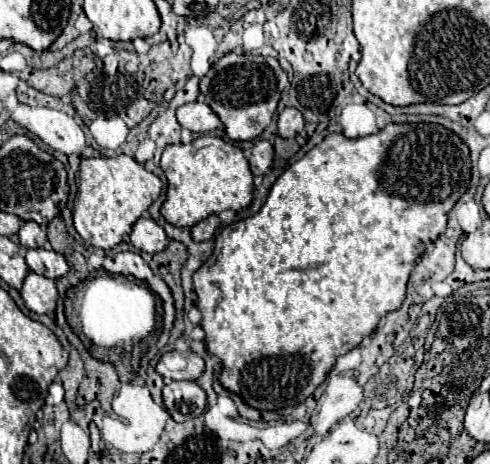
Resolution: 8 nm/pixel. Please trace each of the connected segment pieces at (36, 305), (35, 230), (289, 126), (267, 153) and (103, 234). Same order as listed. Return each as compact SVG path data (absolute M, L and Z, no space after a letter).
M29 272L29 276L23 282L21 296L25 300L25 306L35 314L49 314L57 306L57 286L55 280L47 276L39 276L35 272Z
M23 222L17 236L23 248L41 248L47 242L47 234L41 230L37 222Z
M285 108L279 114L279 136L281 138L295 138L303 128L305 128L305 120L297 108Z
M257 140L249 156L253 176L265 176L271 162L273 162L273 144L269 140Z
M119 154L115 158L83 158L79 170L79 192L73 206L75 230L95 248L115 248L125 236L131 234L133 224L159 196L161 186L161 180L137 164L131 156Z

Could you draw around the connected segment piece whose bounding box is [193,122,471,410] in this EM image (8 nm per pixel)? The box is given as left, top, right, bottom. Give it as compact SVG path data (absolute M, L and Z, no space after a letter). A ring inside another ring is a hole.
M391 122L391 124L387 124L383 130L379 130L377 134L363 136L363 138L347 138L347 136L343 136L343 134L327 134L321 144L317 144L313 150L309 150L301 160L297 160L293 166L289 166L289 168L277 178L277 182L273 184L273 188L271 188L271 192L269 192L269 196L267 196L267 202L263 204L263 208L261 208L257 214L253 214L253 216L249 216L249 218L245 218L245 220L239 220L239 222L235 222L235 224L225 226L225 228L215 236L215 250L213 250L211 258L193 274L193 284L195 284L195 294L197 294L197 308L199 308L201 314L203 314L201 326L203 326L203 330L205 330L207 350L209 350L211 354L215 354L215 356L223 362L223 372L221 372L221 378L219 378L221 384L223 384L227 390L239 394L249 406L259 408L259 410L279 410L279 408L281 408L281 386L283 386L283 408L285 408L285 406L299 404L299 402L305 402L305 398L309 398L309 396L313 394L313 390L315 390L315 388L325 380L325 376L331 372L331 368L335 366L335 360L337 360L339 356L343 356L345 352L349 352L351 348L355 348L357 344L361 344L361 340L363 340L365 336L369 336L369 334L377 328L379 320L381 320L387 312L397 310L397 308L403 304L403 300L405 300L405 286L407 286L409 274L411 274L411 270L413 270L417 258L425 252L425 244L427 244L427 242L433 242L439 234L445 232L445 228L447 228L447 214L449 214L449 210L453 208L453 204L455 204L455 202L465 194L465 190L469 188L469 180L471 180L471 156L469 156L469 148L465 146L465 142L463 142L455 132L451 132L449 128L439 126L439 124L423 124L423 122L419 122L419 124L393 124L393 122Z

